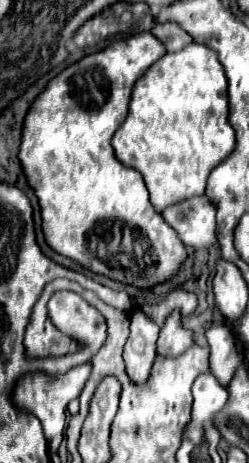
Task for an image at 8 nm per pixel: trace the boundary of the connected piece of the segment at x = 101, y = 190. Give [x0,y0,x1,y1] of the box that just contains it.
[17,33,187,289]

